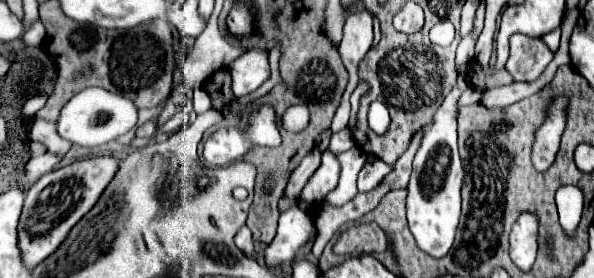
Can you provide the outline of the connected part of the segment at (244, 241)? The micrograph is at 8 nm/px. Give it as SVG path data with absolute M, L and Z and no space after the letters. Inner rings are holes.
M246 225L236 233L234 243L236 243L236 247L238 247L240 251L244 251L244 253L248 253L248 255L254 255L254 259L258 261L258 251L256 251L256 247L254 247L252 233L250 233L250 229L248 229Z

